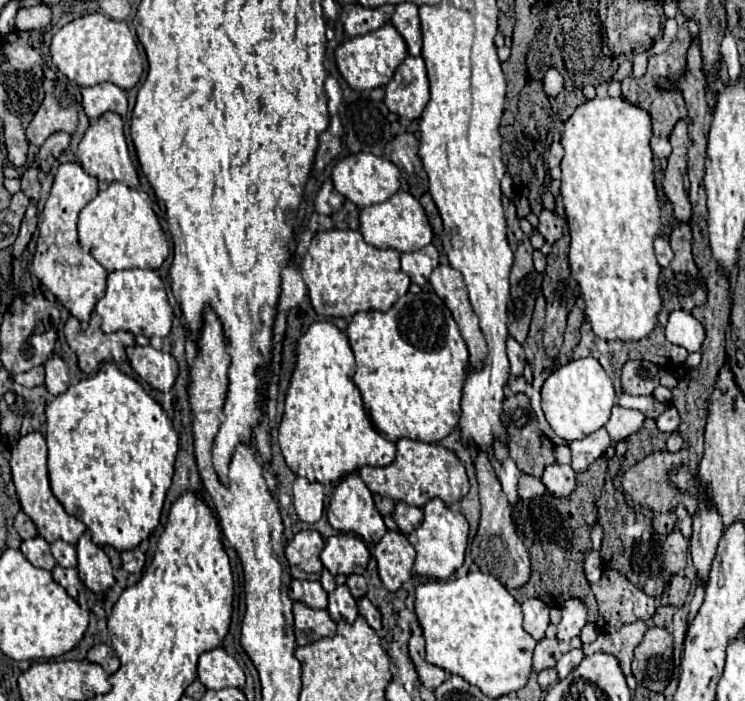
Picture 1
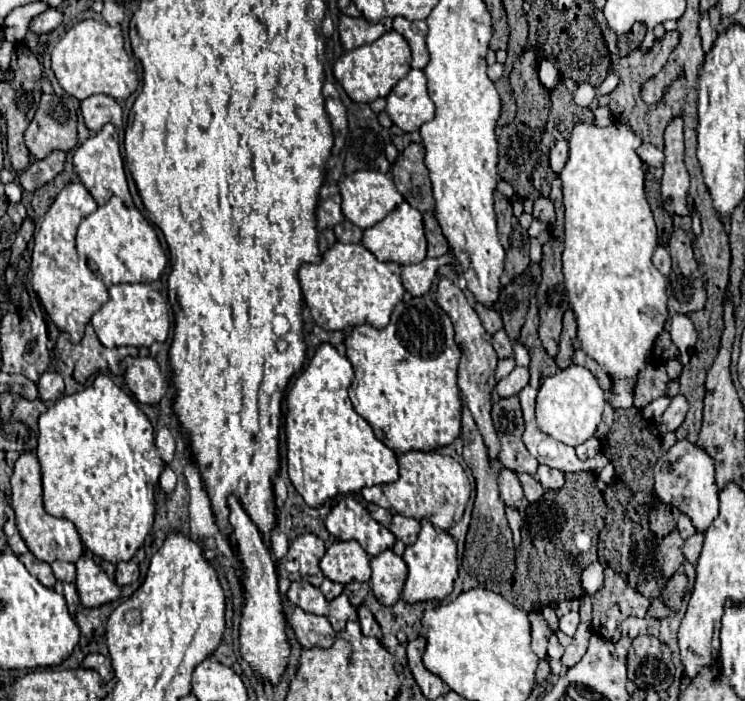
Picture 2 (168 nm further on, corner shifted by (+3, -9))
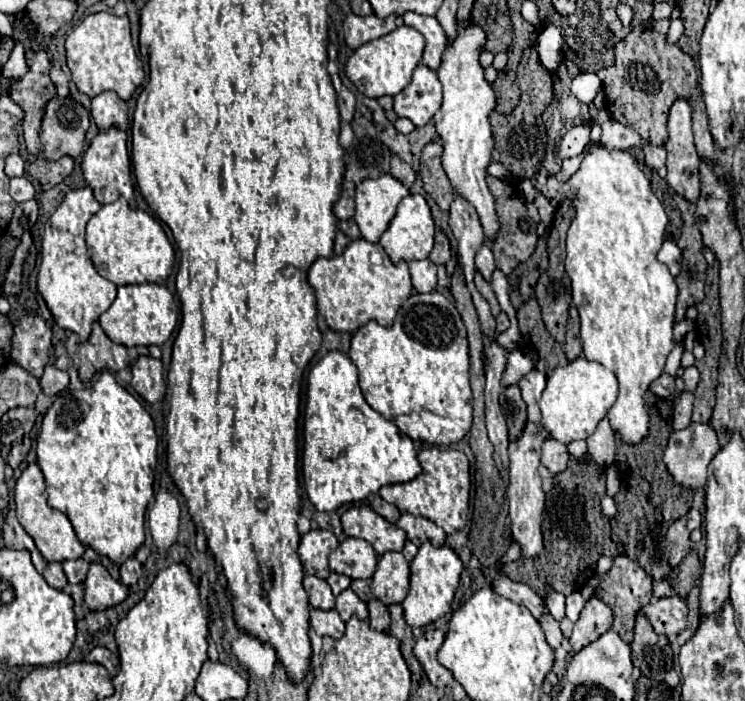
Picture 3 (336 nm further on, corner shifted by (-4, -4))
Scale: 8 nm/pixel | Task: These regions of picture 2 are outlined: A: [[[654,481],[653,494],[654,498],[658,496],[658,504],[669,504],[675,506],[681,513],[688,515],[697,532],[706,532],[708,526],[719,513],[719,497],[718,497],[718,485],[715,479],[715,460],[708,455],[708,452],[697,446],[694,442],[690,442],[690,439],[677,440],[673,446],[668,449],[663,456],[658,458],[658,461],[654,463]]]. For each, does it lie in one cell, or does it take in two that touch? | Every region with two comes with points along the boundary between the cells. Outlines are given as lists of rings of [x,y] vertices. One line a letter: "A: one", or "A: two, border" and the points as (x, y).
A: one

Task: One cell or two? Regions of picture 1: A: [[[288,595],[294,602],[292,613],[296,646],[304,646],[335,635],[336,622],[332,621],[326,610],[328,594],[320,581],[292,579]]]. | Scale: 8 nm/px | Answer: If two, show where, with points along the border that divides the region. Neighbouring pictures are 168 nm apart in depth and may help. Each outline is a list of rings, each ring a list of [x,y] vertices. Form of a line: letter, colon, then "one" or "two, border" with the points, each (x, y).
A: two, border (294, 602), (303, 602), (311, 608), (325, 610)

